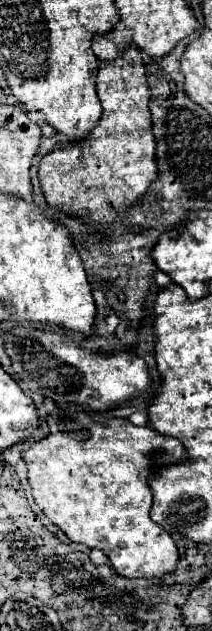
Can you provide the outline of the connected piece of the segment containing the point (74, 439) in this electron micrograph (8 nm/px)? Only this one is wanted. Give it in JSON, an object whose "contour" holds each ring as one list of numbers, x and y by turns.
{"contour":[[59,411,59,413,51,413,47,417,47,425,49,425,49,437,35,443,29,451,23,453,23,459,27,463,27,479,33,487,33,499,35,503,39,505,39,509,51,519,53,525,57,525,73,543,81,543,81,545,87,545,87,547,95,547,95,549,101,549,109,561,111,561,111,567,121,575,121,577,127,577,127,579,163,579,165,575,173,573,175,567,177,567,177,561,179,561,179,551,177,551,177,545,175,541,171,539,171,535,161,529,157,523,151,521,151,503,153,503,153,493,151,493,151,487,149,487,149,477,159,469,159,459,165,457,165,459,175,459,175,461,187,461,187,449,181,445,181,441,173,439,173,437,167,437,167,435,161,435,157,433,153,427,137,427,133,425,129,419,117,419,117,417,107,417,105,421,97,421,93,419,93,415,85,413,85,411]]}

